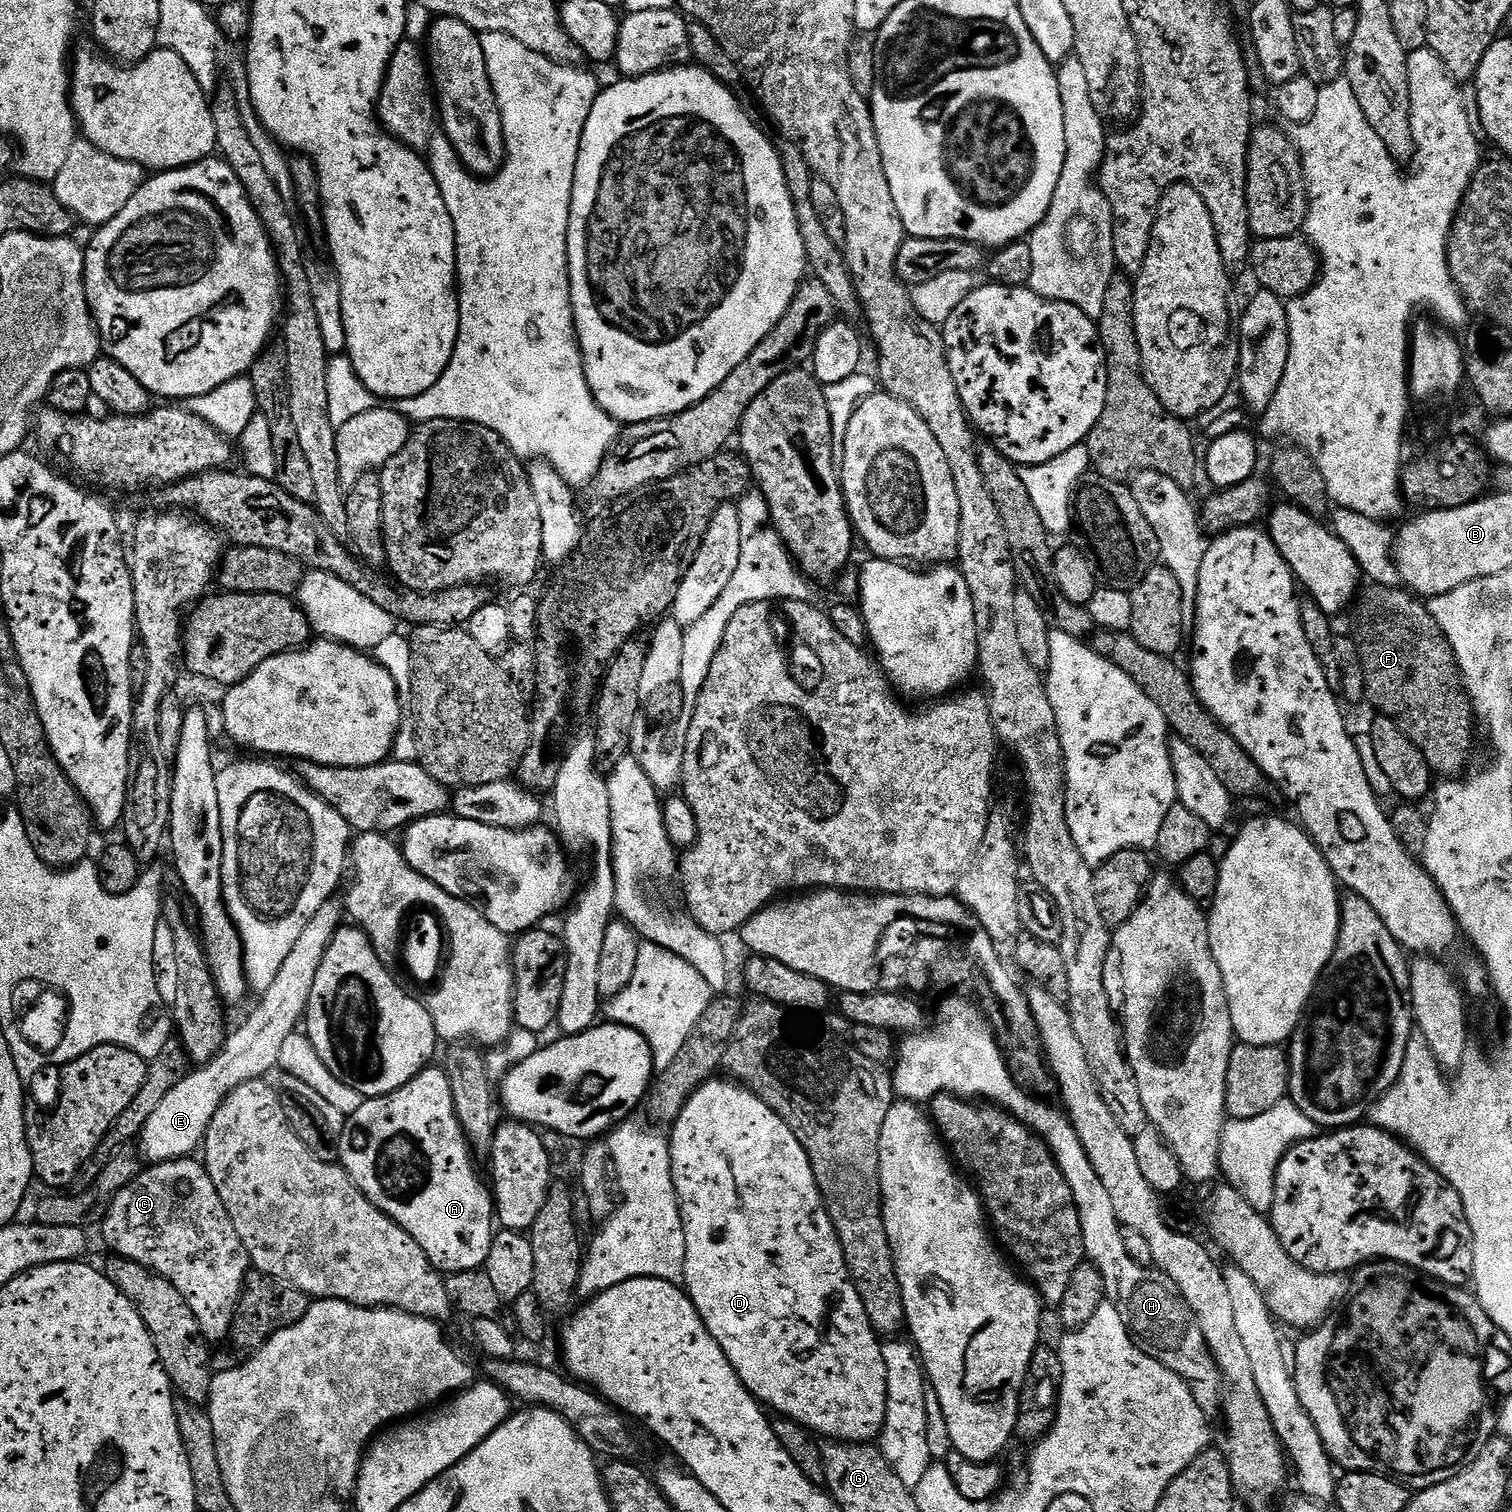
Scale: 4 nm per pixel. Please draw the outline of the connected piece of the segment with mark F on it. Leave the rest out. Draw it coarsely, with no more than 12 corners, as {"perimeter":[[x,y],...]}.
{"perimeter":[[1403,587],[1359,593],[1367,703],[1459,777],[1474,709],[1450,642]]}

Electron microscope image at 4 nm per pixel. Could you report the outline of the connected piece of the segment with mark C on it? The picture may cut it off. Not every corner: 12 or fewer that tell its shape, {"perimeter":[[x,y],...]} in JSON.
{"perimeter":[[199,1159],[145,1167],[103,1228],[229,1339],[250,1261]]}

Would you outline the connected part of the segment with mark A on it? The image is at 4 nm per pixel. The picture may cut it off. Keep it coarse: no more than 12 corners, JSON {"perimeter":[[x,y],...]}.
{"perimeter":[[443,1067],[365,1099],[339,1163],[441,1273],[483,1269],[494,1197]]}

